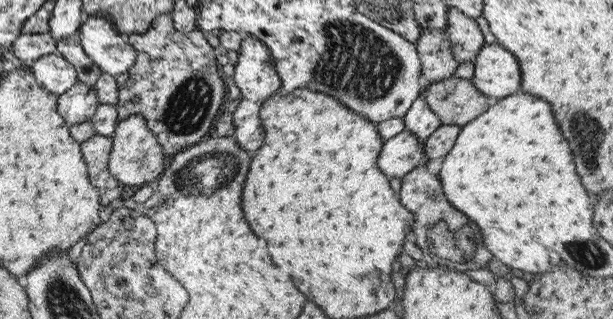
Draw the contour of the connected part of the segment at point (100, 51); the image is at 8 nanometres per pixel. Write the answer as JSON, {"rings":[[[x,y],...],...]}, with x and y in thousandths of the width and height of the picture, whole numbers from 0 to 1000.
{"rings":[[[135,53],[122,116],[163,229],[186,241],[215,213],[220,160],[209,135],[209,110],[191,107],[176,56]]]}

